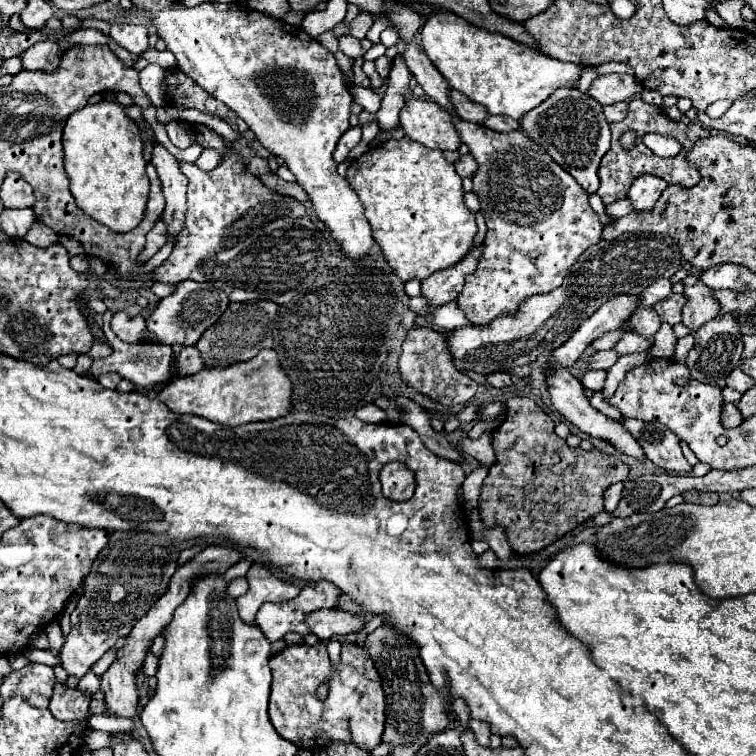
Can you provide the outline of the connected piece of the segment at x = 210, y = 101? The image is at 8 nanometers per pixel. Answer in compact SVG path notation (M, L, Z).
M167 68L163 78L163 92L167 96L167 106L171 104L177 110L195 108L209 116L217 116L221 120L229 120L229 108L215 102L215 98L207 96L203 88L199 88L187 74L179 68Z

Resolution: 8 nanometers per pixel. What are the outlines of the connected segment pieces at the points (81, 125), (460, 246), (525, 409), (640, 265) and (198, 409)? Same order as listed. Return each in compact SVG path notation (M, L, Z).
M101 100L97 104L85 106L73 112L63 130L63 148L65 148L65 174L71 182L71 194L77 206L91 216L93 220L109 226L113 232L129 232L139 226L143 220L147 200L149 200L149 178L145 174L145 158L143 158L143 142L139 136L139 128L125 114L125 108L117 102Z
M407 136L401 140L387 140L349 164L347 182L365 206L365 216L373 228L373 238L381 246L385 260L403 282L413 278L425 280L433 272L457 264L473 244L477 232L475 216L463 204L461 178L457 176L453 164L443 158L441 150L423 148L423 144L407 140Z
M509 398L507 416L499 428L493 430L493 448L497 454L497 464L489 468L489 476L483 480L479 512L487 528L501 526L507 532L507 542L515 554L533 554L549 544L563 538L567 532L603 512L603 490L615 482L623 482L629 476L629 468L599 450L585 452L581 448L569 448L553 432L553 420L529 398Z
M627 232L623 236L619 236L617 240L601 240L599 244L595 244L595 248L589 248L583 258L579 258L567 280L545 294L535 294L529 296L527 300L521 302L519 310L515 314L501 314L499 318L495 318L493 322L485 324L485 326L463 326L453 330L447 336L447 348L455 360L455 368L459 372L477 372L477 374L491 374L491 372L505 372L511 370L515 366L523 366L523 364L531 364L535 362L539 356L545 356L547 352L555 350L565 338L567 334L571 334L581 320L589 318L599 306L603 306L607 300L619 296L619 294L641 294L643 288L651 286L655 280L659 278L671 278L677 272L677 266L681 264L681 252L679 252L679 244L669 236L669 234L647 234L647 232Z
M263 350L249 362L231 364L227 368L205 368L193 376L173 378L167 382L157 398L177 414L193 414L223 426L241 426L249 422L265 422L289 414L291 382L283 368L279 368L277 352Z

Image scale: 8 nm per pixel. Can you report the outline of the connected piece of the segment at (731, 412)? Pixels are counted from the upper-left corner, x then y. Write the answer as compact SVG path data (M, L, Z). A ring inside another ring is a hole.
M725 404L725 406L723 406L721 423L725 428L735 428L735 426L741 424L741 420L743 420L743 418L741 418L737 406L733 406L733 404Z

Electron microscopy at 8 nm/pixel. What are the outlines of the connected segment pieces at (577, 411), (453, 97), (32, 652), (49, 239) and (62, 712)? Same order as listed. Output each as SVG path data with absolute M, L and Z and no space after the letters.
M563 370L563 372L555 372L555 376L547 376L547 386L549 386L549 394L551 394L551 402L555 406L555 410L565 416L573 426L577 426L581 432L589 434L591 438L599 438L599 440L605 440L609 442L611 446L615 446L621 454L627 454L635 460L641 460L645 462L647 456L643 452L643 448L639 446L639 442L623 428L621 422L615 422L611 418L607 418L605 414L601 414L599 410L595 410L591 404L589 404L589 398L585 396L585 390L581 386L581 382L569 372L569 370Z
M453 88L449 90L449 102L455 108L457 116L465 122L483 122L487 116L487 110L481 104L467 100L467 96L463 96L461 92L455 92Z
M25 648L22 654L33 663L42 663L50 667L60 665L60 658L58 655L53 655L45 650L36 648Z
M35 220L35 222L31 224L31 228L29 228L29 232L25 234L25 240L27 240L29 244L33 244L33 246L47 248L47 246L51 246L51 244L57 242L57 234L55 234L51 228L47 228L43 222Z
M57 682L49 702L49 710L55 718L63 722L79 720L87 714L89 702L91 702L89 692L81 692L79 688L67 688L65 682Z

